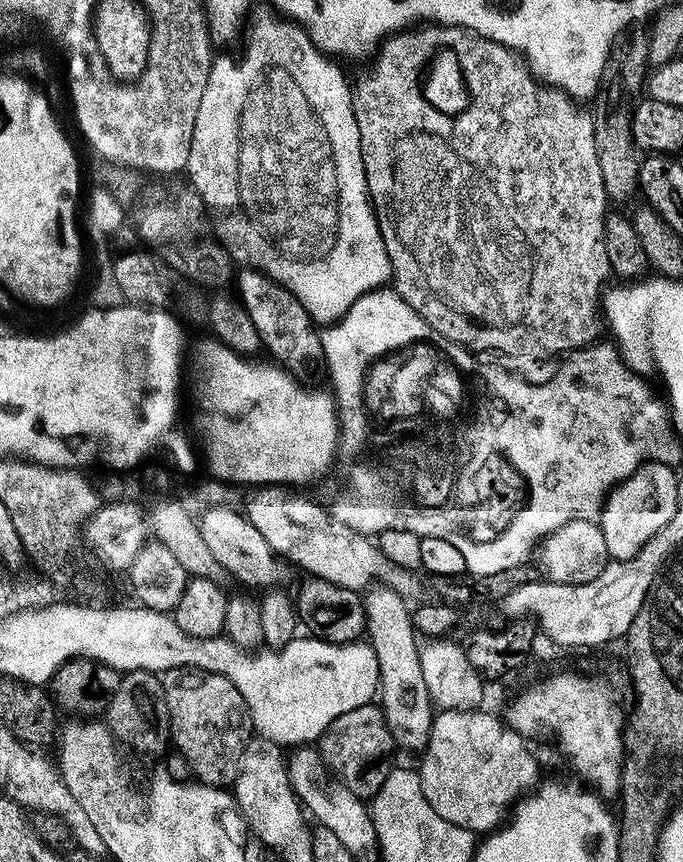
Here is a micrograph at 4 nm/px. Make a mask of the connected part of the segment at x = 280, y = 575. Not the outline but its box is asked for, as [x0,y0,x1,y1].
[198,507,290,590]

